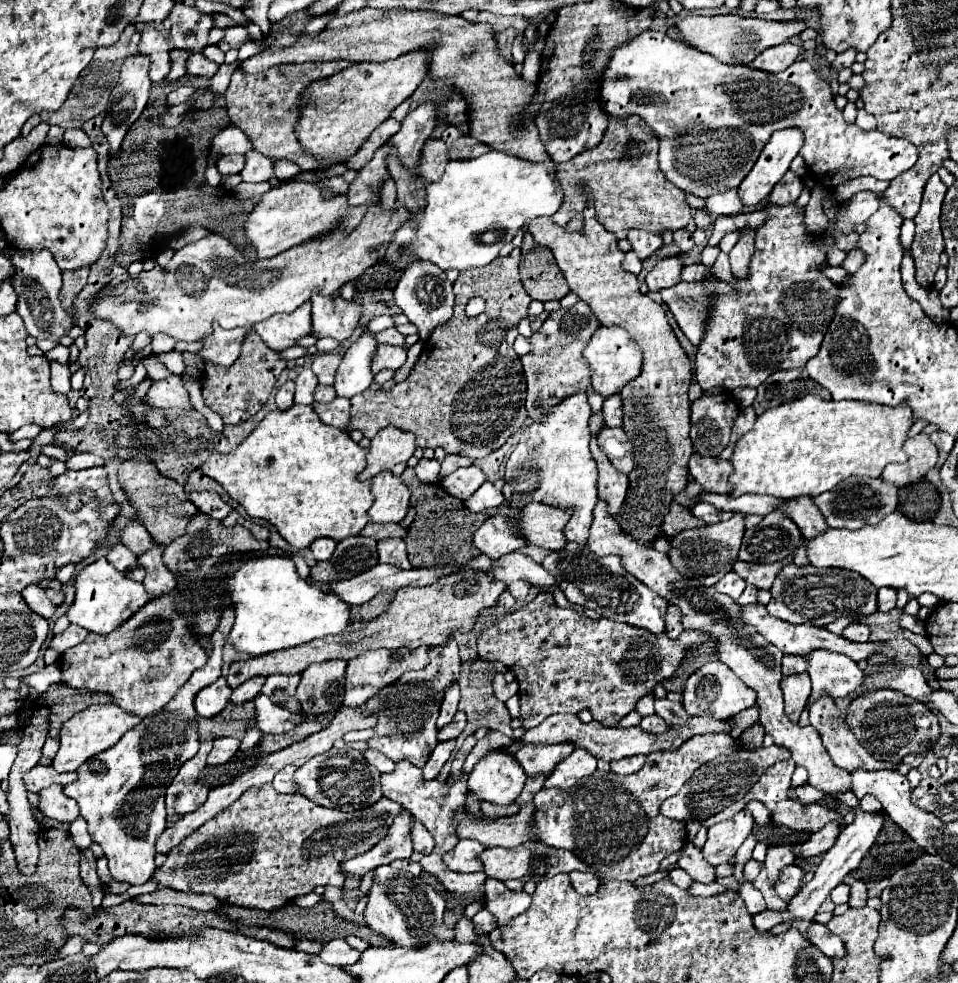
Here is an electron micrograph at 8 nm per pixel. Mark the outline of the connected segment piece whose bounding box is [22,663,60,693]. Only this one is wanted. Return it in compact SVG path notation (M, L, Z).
M58 663L48 665L48 667L40 669L38 673L32 673L32 675L22 677L22 683L26 683L28 687L34 687L38 693L42 693L52 683L60 683L60 667L58 667Z

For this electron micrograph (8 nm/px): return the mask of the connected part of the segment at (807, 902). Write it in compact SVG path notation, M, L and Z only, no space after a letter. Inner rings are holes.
M844 791L838 799L844 801L846 805L850 805L850 807L856 807L856 817L854 817L854 821L852 821L850 825L846 825L846 827L840 831L840 835L838 835L834 847L824 853L824 859L822 859L822 863L818 865L818 869L816 869L816 873L814 873L814 879L808 881L808 883L800 889L800 893L794 895L792 901L788 903L788 907L786 907L786 917L790 917L790 919L814 919L818 907L824 903L824 899L830 895L830 891L832 891L836 885L840 885L842 879L844 879L850 871L854 871L854 869L860 865L862 857L864 857L864 855L868 853L868 849L874 845L876 835L878 835L878 831L882 829L882 815L880 815L880 813L866 813L866 811L858 809L858 799L856 799L856 795L854 795L852 791Z

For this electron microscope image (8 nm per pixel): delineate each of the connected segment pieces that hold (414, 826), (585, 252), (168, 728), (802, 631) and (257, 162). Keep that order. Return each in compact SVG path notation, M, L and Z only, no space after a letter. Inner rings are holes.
M412 819L410 821L410 829L412 829L412 843L414 843L414 849L428 855L434 847L434 839L432 835L422 827L422 823L418 823L418 819Z
M588 199L588 205L584 207L582 215L584 215L584 227L582 231L568 231L560 225L556 225L552 221L552 217L538 217L538 219L530 219L530 223L526 223L526 231L536 239L536 243L548 247L554 253L554 259L560 267L560 271L564 273L568 287L572 293L576 293L584 303L588 303L588 307L594 311L594 317L598 317L598 321L602 325L618 325L622 329L626 329L632 339L636 339L638 347L642 349L644 361L642 361L642 371L638 377L634 377L632 383L626 383L626 387L620 391L622 397L622 405L624 405L624 417L622 417L622 429L626 431L628 439L634 445L634 471L628 475L630 477L630 489L626 495L626 501L622 505L622 511L618 515L614 515L614 519L618 521L618 525L622 527L622 531L626 531L628 535L632 535L632 539L636 539L640 545L650 547L650 543L662 535L660 525L664 515L668 513L670 501L674 497L674 493L678 493L680 489L686 487L688 483L688 459L694 453L692 451L692 441L688 437L690 431L690 399L688 399L688 385L692 379L692 367L690 367L690 359L684 353L684 349L680 347L668 319L666 313L662 309L660 303L656 303L652 297L648 295L640 295L638 291L638 281L636 275L622 271L620 263L624 261L624 253L616 247L618 239L612 233L606 233L604 227L596 221L594 217L594 209L592 209L592 199Z
M228 609L224 611L222 623L210 639L212 653L208 657L208 663L192 673L192 677L178 689L178 695L174 695L174 699L166 703L166 709L142 719L142 723L122 735L122 739L114 747L90 759L88 765L78 767L78 781L64 787L64 793L78 803L80 815L88 823L92 841L102 847L110 865L110 873L118 881L142 885L156 869L154 843L166 827L166 789L172 783L178 767L198 753L194 695L220 677L222 647L226 643L226 633L230 633L232 629L232 623L234 613Z
M760 603L740 607L738 617L740 617L746 625L752 625L766 641L770 641L772 645L776 645L776 647L778 647L780 651L784 651L786 655L802 655L802 657L806 657L806 655L808 655L810 651L814 651L814 649L824 649L824 651L842 653L842 655L850 657L852 661L860 661L860 659L868 659L868 657L874 653L874 645L872 645L872 643L854 643L854 641L842 639L840 635L830 633L826 627L814 627L814 625L810 625L810 623L792 625L792 623L786 623L786 621L782 621L782 619L774 619L772 615L768 615L766 607L760 605Z
M254 149L254 151L248 151L244 157L246 157L246 167L240 171L242 181L258 183L258 181L268 181L274 177L272 161L266 159L266 155L262 155Z

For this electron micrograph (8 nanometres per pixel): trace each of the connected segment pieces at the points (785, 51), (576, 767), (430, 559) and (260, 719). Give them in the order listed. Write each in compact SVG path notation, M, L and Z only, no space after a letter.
M788 41L778 47L770 47L770 49L762 51L758 55L758 59L754 59L750 63L750 67L756 67L756 69L768 71L768 73L780 73L786 67L790 67L798 55L800 55L800 47L796 47L794 43Z
M576 747L564 761L560 761L550 775L544 779L544 789L558 787L560 791L570 789L578 779L588 777L596 771L596 757L592 757L588 751Z
M406 467L406 471L402 473L402 481L406 483L406 487L410 487L410 505L416 509L416 517L408 527L408 535L404 537L408 547L408 559L414 567L442 567L448 563L464 563L480 553L472 545L472 535L486 519L498 515L504 505L480 513L470 513L460 499L446 495L440 483L418 481L414 469L410 467Z
M256 695L254 705L256 705L256 725L262 733L286 733L304 719L302 715L294 715L274 705L266 695Z

